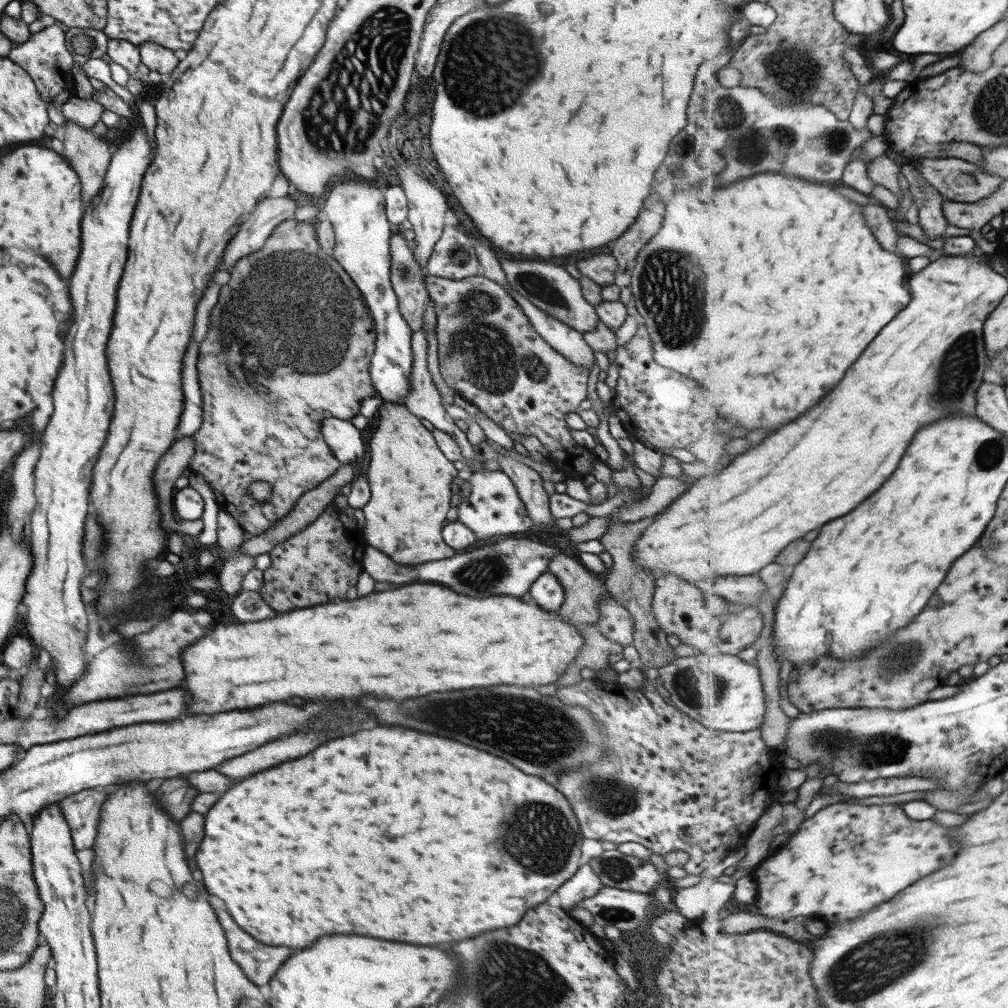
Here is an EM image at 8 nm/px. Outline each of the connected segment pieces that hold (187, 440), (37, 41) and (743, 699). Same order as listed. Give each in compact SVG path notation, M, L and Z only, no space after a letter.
M192 436L174 440L170 449L158 459L158 465L154 471L154 488L156 488L158 502L160 502L160 514L162 514L160 522L164 529L182 531L194 537L202 532L203 520L201 518L200 520L184 520L179 524L174 518L173 505L173 494L176 491L174 482L182 476L184 469L189 468L192 455L194 455L194 438Z
M54 24L38 33L32 33L30 38L13 48L9 55L12 62L26 70L32 77L34 84L45 103L62 94L64 90L74 88L74 75L72 75L73 56L66 48L65 31L61 25Z
M697 652L690 657L677 657L659 672L658 681L668 692L668 702L704 728L745 733L762 728L766 722L769 703L762 672L740 656Z

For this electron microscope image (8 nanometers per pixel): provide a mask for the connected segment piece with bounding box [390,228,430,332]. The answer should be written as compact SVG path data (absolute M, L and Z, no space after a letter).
M395 229L391 237L390 282L399 301L400 315L410 330L423 328L423 313L430 300L425 284L425 273L414 260L413 250L406 246L402 230Z

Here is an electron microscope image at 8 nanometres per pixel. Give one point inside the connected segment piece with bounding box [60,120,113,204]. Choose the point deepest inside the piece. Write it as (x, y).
(89, 156)

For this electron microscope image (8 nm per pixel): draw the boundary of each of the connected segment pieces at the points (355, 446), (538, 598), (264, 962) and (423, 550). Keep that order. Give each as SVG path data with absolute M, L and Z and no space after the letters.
M336 417L322 419L322 436L333 455L341 462L350 465L358 465L358 461L364 458L364 442L354 424L349 420Z
M549 570L538 576L531 584L530 596L546 612L557 611L566 597L560 580Z
M218 908L216 918L220 920L220 926L226 932L232 960L240 965L248 980L259 987L268 984L282 962L292 954L292 950L288 950L288 948L266 946L266 944L250 938L250 934L240 930L238 924L230 918L230 914L226 910Z
M384 402L379 407L378 414L380 422L368 444L371 461L366 476L372 498L361 508L366 518L363 531L367 544L386 554L394 562L412 567L454 556L455 548L442 540L442 529L448 522L446 516L452 501L452 481L458 476L458 471L453 462L438 449L432 432L402 403Z

